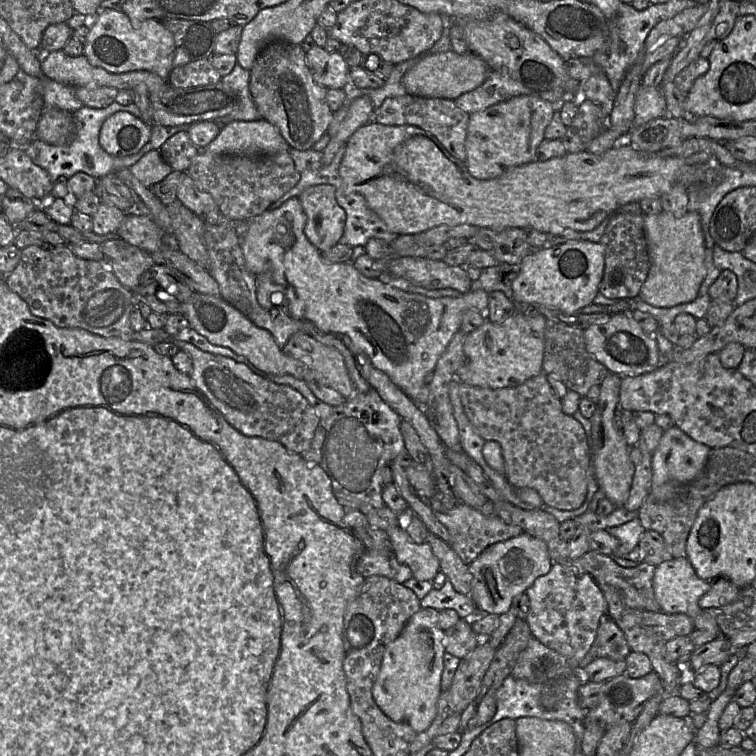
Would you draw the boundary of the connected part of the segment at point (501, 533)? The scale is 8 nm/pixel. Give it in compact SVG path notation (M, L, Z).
M439 495L429 499L431 509L436 519L447 528L450 534L450 546L467 566L489 546L523 533L521 527L508 525L497 515L484 515L464 503L458 503L453 509L448 510L442 506Z

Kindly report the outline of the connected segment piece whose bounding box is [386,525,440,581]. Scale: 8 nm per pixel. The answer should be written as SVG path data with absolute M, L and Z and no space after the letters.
M399 525L386 530L400 564L408 566L414 579L432 581L440 571L439 560L428 543L416 544Z

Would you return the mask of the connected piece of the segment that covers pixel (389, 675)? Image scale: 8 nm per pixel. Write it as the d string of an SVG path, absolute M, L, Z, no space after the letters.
M421 607L406 623L399 636L383 655L378 677L373 685L373 699L392 721L406 723L418 734L428 729L437 714L445 633L439 627L439 611Z

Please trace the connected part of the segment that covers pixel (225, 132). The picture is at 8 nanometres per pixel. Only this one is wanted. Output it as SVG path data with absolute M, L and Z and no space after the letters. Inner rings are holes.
M263 118L226 124L205 148L211 153L250 155L273 155L290 149L278 128Z

